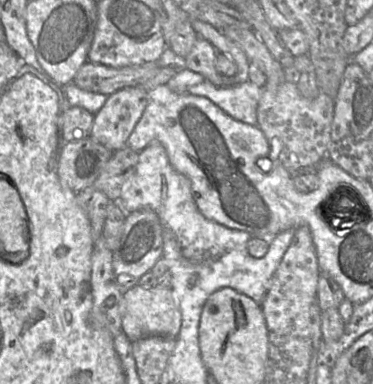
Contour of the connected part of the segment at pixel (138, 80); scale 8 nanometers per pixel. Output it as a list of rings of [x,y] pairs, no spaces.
[[[87,62],[77,72],[73,83],[82,90],[110,96],[122,89],[142,85],[163,68],[158,62],[123,68]]]

